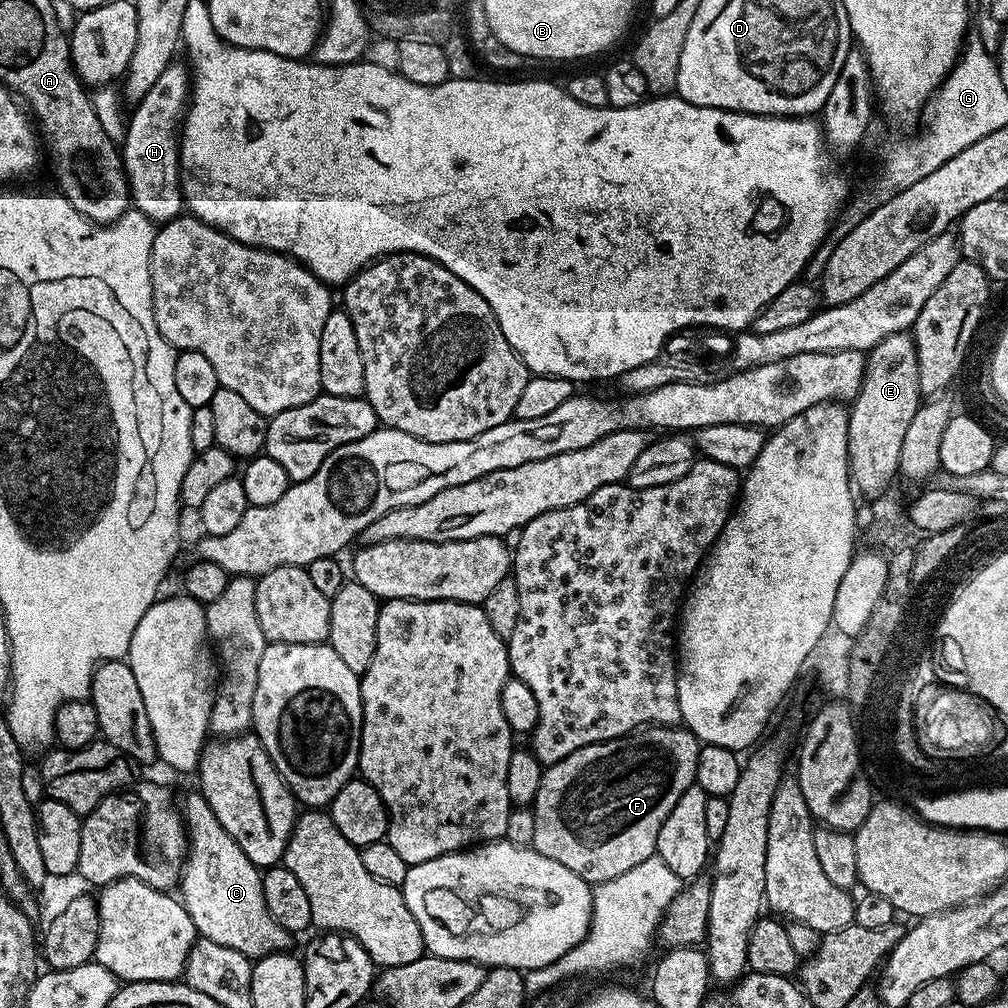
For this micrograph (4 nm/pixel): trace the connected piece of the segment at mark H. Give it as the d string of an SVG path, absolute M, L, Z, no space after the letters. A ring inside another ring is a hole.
M173 62L162 70L158 82L150 86L144 97L135 101L133 110L126 120L120 157L124 159L124 173L128 176L128 188L132 191L135 211L146 214L152 223L159 226L169 224L185 211L184 186L180 182L180 129L184 113L190 103L190 72L183 63Z

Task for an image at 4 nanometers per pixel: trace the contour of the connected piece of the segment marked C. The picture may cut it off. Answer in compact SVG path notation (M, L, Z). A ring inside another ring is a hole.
M193 790L182 800L182 819L188 833L188 855L184 862L184 870L180 873L178 896L184 909L190 914L197 933L210 942L218 942L218 946L230 946L230 950L238 950L249 958L269 956L275 952L283 952L289 947L290 933L266 910L266 898L262 898L262 872L246 854L242 854L242 846L226 834L222 822L214 818L214 810L210 810L210 802L199 791Z

